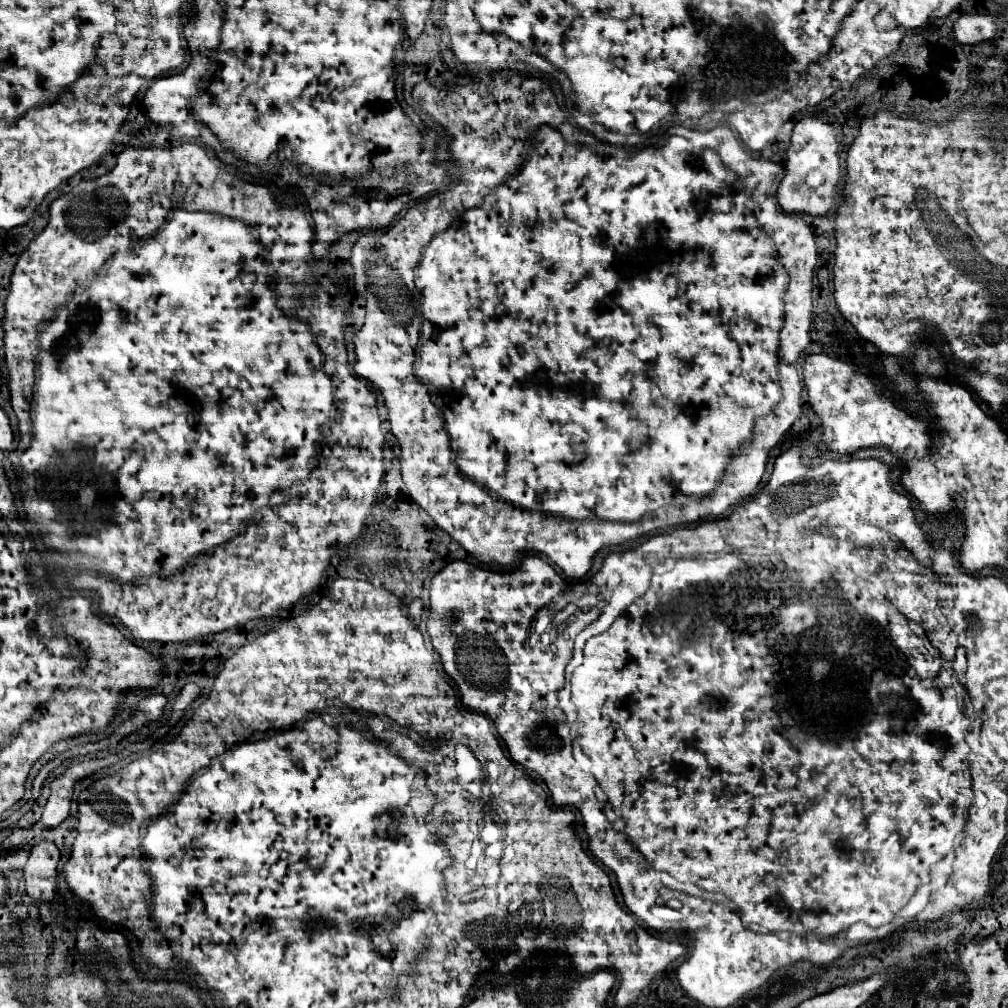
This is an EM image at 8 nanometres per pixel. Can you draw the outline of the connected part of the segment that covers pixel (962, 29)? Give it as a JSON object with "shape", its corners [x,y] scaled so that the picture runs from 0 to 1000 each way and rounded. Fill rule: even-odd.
{"shape":[[[956,14],[946,24],[948,40],[954,44],[968,44],[974,40],[982,40],[988,34],[988,20],[984,16],[974,14]]]}

